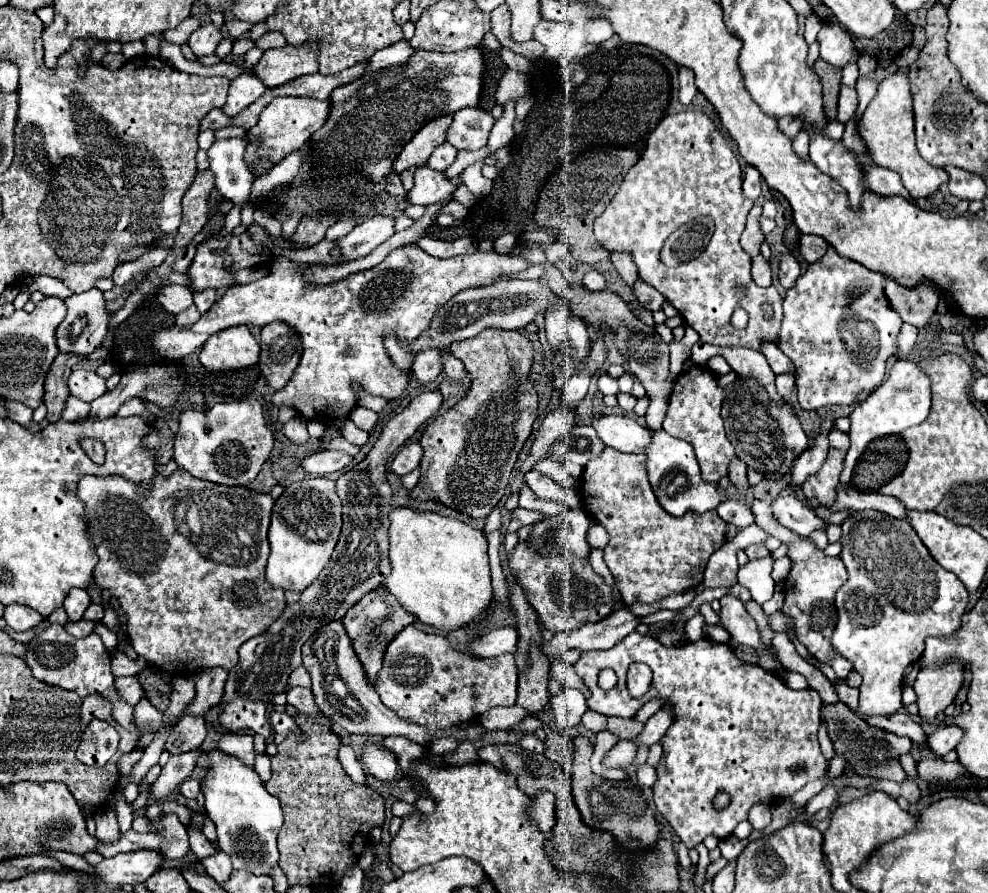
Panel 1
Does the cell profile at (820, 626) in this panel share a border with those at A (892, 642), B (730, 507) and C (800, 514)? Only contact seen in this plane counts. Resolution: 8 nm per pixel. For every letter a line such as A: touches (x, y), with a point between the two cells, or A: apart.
A: touches (837, 616)
B: touches (752, 511)
C: touches (784, 525)

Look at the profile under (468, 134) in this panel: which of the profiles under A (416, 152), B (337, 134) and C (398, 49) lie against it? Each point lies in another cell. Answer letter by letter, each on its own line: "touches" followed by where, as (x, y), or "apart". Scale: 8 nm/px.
A: touches (448, 127)
B: touches (464, 107)
C: apart

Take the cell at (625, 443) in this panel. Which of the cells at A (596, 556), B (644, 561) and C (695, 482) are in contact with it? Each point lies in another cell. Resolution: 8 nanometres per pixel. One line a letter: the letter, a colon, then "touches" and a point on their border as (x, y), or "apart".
A: apart
B: touches (624, 451)
C: touches (651, 442)

